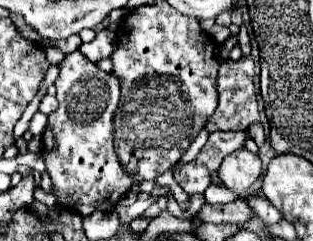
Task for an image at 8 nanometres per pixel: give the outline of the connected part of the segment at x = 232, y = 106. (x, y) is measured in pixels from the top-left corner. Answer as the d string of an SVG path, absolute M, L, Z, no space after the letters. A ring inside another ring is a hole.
M243 56L241 60L223 60L219 74L217 74L217 94L219 104L217 110L207 120L207 130L247 130L249 124L259 120L259 108L257 108L257 96L255 96L255 70L253 70L253 58Z

